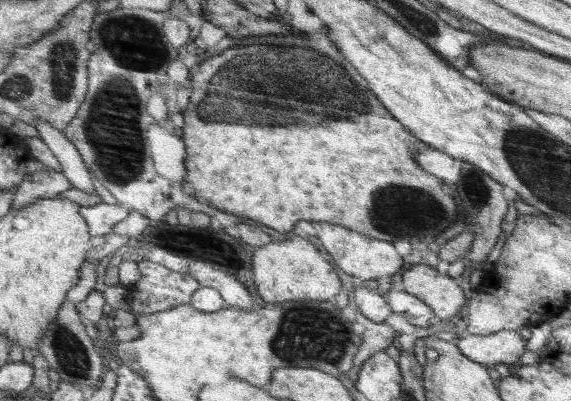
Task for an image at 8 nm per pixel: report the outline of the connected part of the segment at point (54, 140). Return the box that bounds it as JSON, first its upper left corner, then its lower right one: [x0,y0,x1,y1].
[34,120,95,195]

